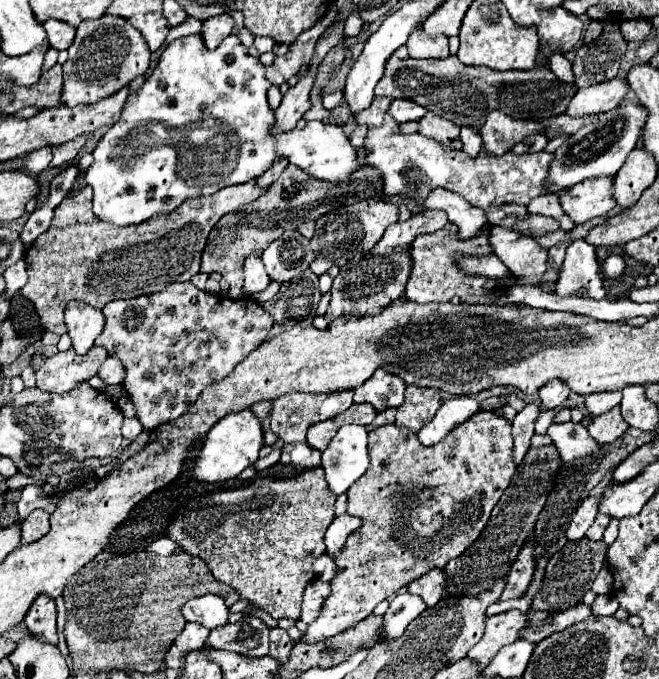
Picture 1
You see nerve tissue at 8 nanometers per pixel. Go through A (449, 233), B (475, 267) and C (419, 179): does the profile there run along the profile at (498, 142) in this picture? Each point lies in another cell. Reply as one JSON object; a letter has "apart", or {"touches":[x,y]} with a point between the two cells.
{"A":"apart","B":"apart","C":{"touches":[495,156]}}

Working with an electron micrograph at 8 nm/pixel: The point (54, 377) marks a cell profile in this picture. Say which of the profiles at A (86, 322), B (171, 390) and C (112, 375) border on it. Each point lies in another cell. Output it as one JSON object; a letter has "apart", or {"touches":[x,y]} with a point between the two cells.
{"A":{"touches":[81,354]},"B":{"touches":[103,347]},"C":{"touches":[100,365]}}

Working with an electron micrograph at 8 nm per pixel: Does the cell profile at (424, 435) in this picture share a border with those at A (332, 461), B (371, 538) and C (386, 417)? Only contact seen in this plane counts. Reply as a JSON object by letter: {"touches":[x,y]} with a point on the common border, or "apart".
{"A":"apart","B":{"touches":[446,435]},"C":"apart"}

